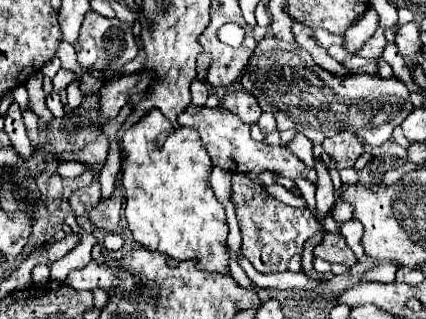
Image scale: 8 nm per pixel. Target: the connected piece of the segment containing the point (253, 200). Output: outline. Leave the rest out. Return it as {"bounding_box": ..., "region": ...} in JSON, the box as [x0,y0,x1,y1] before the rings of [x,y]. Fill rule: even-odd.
{"bounding_box":[231,174,321,274],"region":[[[233,174],[231,180],[231,200],[235,204],[239,228],[243,234],[243,254],[261,274],[269,272],[301,272],[301,252],[303,242],[321,230],[321,224],[315,222],[311,210],[291,208],[279,200],[269,200],[269,194],[243,174]]]}

